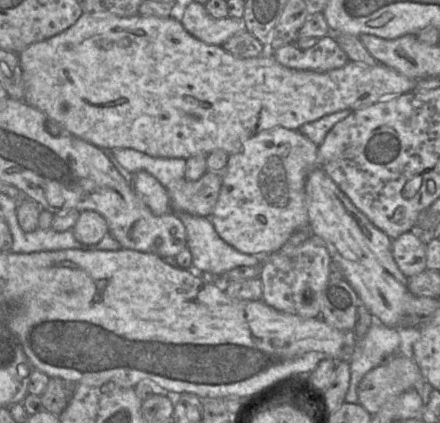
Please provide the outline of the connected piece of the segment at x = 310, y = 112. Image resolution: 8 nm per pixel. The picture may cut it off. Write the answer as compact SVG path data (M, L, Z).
M106 12L83 13L69 28L46 40L32 43L18 54L25 87L24 100L41 110L47 118L55 120L71 135L89 142L100 149L131 148L152 157L189 159L197 155L208 155L223 150L228 155L241 150L244 142L256 134L276 127L298 130L302 125L316 121L326 115L350 109L355 111L392 96L413 91L418 80L404 76L380 63L368 66L348 61L343 67L327 72L303 71L287 68L278 63L270 51L254 58L241 59L227 52L222 46L207 44L188 33L175 17L159 18L136 14L120 17Z

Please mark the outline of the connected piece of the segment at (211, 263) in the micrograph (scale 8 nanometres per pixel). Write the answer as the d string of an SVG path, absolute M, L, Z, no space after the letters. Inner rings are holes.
M176 212L187 233L192 267L200 272L222 275L239 266L258 266L261 257L244 254L227 244L216 232L210 218Z

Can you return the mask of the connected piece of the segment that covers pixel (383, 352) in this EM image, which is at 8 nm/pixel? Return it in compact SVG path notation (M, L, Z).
M375 321L362 339L356 341L350 364L350 385L345 396L347 403L359 403L357 387L363 376L381 365L387 358L399 354L401 336L396 327Z

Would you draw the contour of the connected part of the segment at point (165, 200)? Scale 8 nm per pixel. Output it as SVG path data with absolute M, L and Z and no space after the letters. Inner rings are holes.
M136 172L133 188L155 216L172 212L167 189L150 173Z

